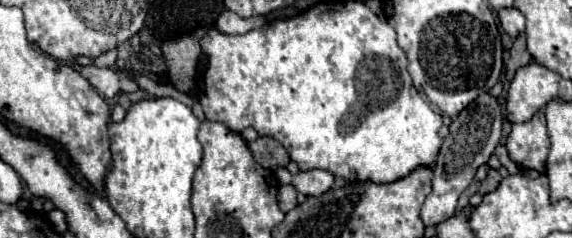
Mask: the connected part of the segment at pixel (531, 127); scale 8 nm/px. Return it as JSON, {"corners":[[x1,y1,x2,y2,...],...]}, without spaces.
{"corners":[[537,111,525,123,513,123,507,137,507,151,511,161,525,169,545,171,545,161,549,155,549,135,545,125,545,113]]}

